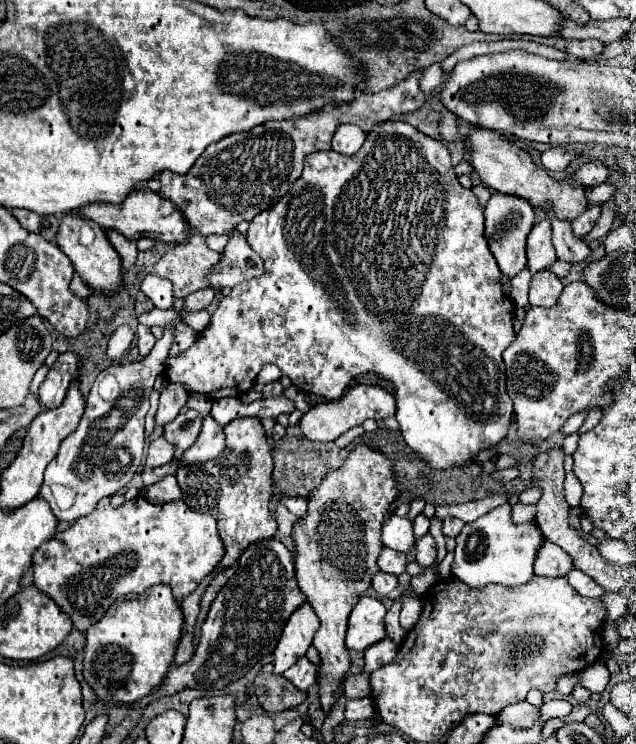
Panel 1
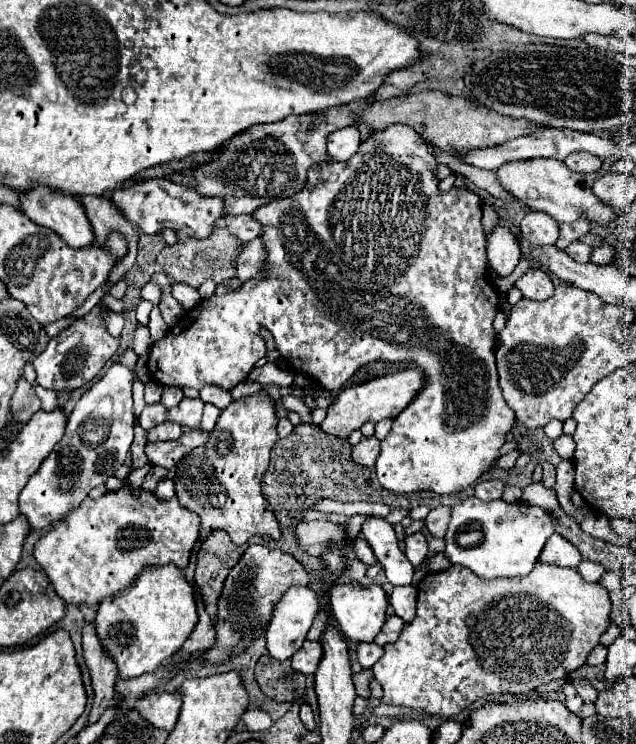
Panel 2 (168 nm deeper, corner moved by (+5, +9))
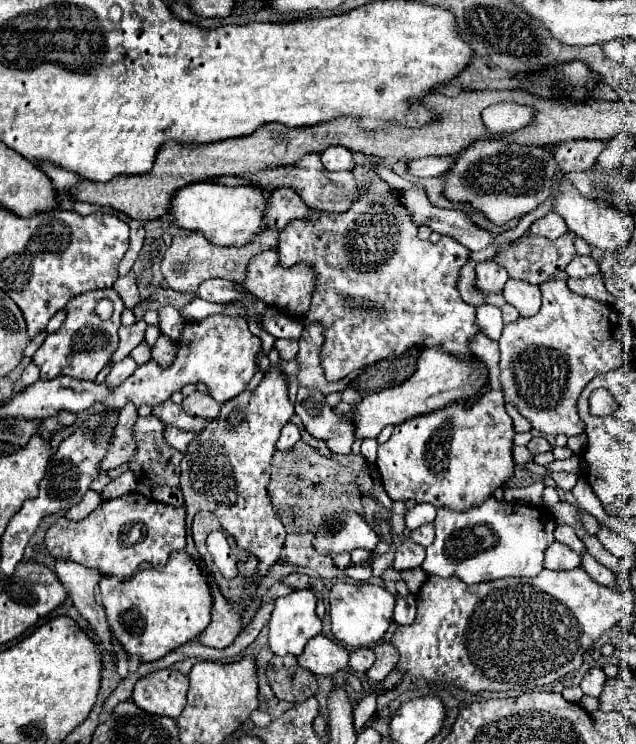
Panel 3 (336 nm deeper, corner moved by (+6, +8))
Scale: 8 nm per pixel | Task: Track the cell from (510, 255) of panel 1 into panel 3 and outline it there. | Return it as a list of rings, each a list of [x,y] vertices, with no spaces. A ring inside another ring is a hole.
[[[488,258],[476,264],[476,286],[490,294],[490,292],[502,292],[506,280],[508,280],[508,272],[504,266],[500,266],[496,260]]]

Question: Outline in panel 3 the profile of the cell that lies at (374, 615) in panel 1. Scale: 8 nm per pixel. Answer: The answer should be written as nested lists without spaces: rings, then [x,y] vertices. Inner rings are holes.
[[[336,582],[330,588],[328,600],[330,600],[332,632],[340,642],[344,642],[352,648],[368,646],[368,644],[374,644],[378,640],[382,640],[384,632],[388,630],[388,626],[392,622],[392,612],[394,612],[394,604],[396,604],[396,596],[392,596],[382,586],[344,584],[344,582]]]

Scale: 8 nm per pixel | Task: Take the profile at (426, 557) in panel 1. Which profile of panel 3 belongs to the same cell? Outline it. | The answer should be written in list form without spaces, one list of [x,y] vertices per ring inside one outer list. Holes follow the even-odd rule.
[[[404,540],[398,550],[396,550],[396,556],[394,556],[394,568],[396,570],[408,570],[408,568],[416,568],[424,562],[424,552],[426,548],[412,542],[412,540]]]

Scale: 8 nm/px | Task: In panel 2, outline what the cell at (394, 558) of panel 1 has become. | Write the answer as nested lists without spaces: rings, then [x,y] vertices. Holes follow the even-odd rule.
[[[355,539],[355,543],[353,543],[353,555],[361,561],[361,563],[365,563],[365,565],[375,565],[377,561],[375,561],[375,555],[371,553],[371,547],[369,547],[369,543],[365,541],[365,539]]]

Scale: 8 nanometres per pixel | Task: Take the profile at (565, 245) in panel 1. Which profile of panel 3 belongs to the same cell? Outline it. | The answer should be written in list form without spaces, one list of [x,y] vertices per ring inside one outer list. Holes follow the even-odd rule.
[[[574,256],[572,262],[566,266],[566,272],[570,278],[586,278],[600,272],[600,266],[590,256]]]

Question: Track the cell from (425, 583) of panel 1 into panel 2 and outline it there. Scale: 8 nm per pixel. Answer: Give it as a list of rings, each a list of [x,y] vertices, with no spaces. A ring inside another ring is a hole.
[[[367,517],[361,533],[371,545],[377,563],[383,567],[387,581],[391,585],[411,585],[415,569],[407,561],[405,553],[397,547],[397,535],[393,527],[383,517]]]

